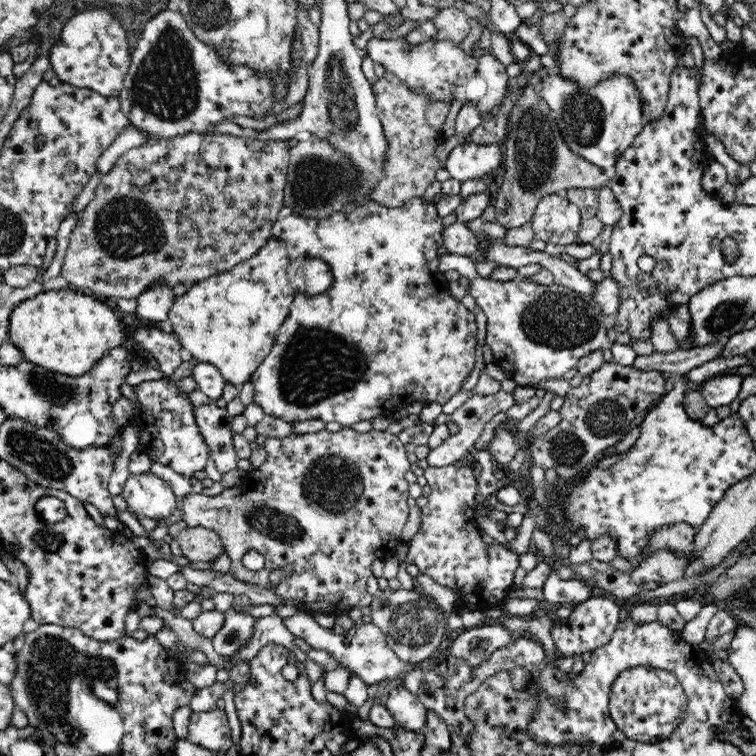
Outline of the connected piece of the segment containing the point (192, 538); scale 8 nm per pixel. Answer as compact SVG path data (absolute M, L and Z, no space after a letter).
M188 527L176 539L183 556L191 562L210 562L225 552L220 535L203 527Z

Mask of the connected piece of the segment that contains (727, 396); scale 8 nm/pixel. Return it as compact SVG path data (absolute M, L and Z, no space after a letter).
M733 372L722 374L707 380L706 384L702 386L701 394L712 408L731 405L739 396L742 388L742 379L743 376L736 375Z

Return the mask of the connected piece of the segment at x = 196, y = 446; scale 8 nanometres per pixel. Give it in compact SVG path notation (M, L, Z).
M166 376L133 387L141 408L133 410L130 420L140 432L141 447L138 450L144 451L153 463L169 466L174 472L187 478L204 469L208 464L209 448L196 425L194 405L188 398L189 394L179 392L175 382Z

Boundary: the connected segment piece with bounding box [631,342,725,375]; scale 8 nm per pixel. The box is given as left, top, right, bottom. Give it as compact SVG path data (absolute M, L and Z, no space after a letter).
M712 342L706 346L692 347L690 349L676 349L673 352L662 353L654 351L649 355L636 355L631 366L638 370L657 370L663 374L687 374L693 368L705 362L717 359L725 343Z

